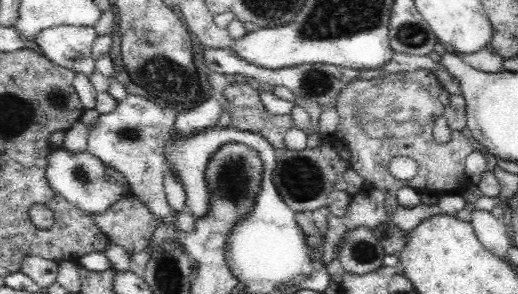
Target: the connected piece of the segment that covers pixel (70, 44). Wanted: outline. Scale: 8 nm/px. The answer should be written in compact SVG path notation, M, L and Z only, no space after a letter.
M56 25L37 33L33 42L52 63L89 76L96 69L91 47L97 36L93 26Z

